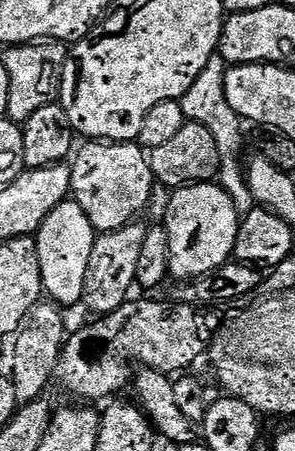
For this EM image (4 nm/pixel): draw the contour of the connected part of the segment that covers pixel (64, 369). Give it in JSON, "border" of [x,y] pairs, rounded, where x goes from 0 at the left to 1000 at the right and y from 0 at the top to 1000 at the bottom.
{"border":[[[447,661],[441,667],[410,674],[410,678],[380,690],[376,696],[325,705],[319,712],[325,716],[308,716],[298,725],[281,725],[271,734],[244,732],[227,745],[224,761],[214,763],[214,803],[207,807],[207,840],[231,849],[247,865],[268,876],[285,876],[285,887],[322,889],[308,885],[349,885],[346,889],[373,887],[417,856],[441,851],[451,840],[451,820],[444,823],[444,812],[454,805],[485,805],[471,809],[495,809],[508,820],[549,823],[556,827],[583,827],[580,823],[620,823],[631,814],[647,814],[675,794],[698,789],[705,785],[708,772],[722,758],[722,732],[715,734],[715,716],[685,698],[678,683],[671,678],[651,676],[631,667],[603,667],[607,672],[549,672],[539,663],[458,663]]]}

